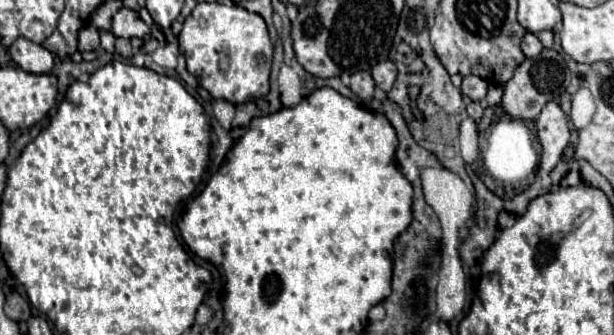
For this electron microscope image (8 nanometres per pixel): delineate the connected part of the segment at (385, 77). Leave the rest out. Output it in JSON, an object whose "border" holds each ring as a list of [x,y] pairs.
{"border":[[[383,61],[383,63],[377,63],[377,67],[373,67],[375,85],[383,91],[389,91],[393,87],[395,77],[397,77],[397,67],[393,61]]]}

